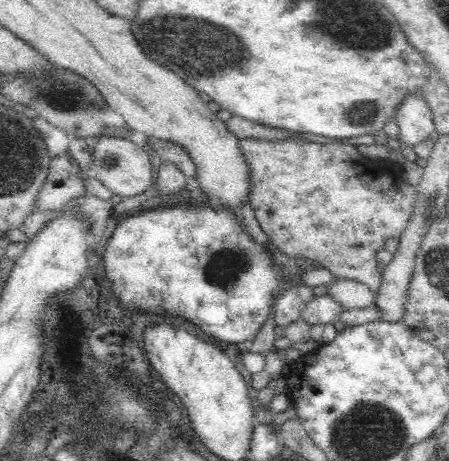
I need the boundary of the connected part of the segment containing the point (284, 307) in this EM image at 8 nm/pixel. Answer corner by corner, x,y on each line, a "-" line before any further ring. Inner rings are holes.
301,284
283,292
274,304
276,326
285,328
299,319
301,307
313,296
313,287

